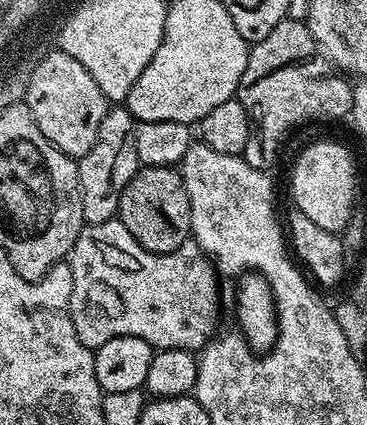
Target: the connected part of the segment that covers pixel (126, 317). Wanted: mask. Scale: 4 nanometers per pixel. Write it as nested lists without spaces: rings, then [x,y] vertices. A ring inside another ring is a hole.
[[[115,218],[83,226],[68,263],[72,270],[70,317],[80,342],[92,350],[112,338],[131,336],[142,338],[155,350],[179,348],[197,353],[219,331],[220,276],[193,242],[181,244],[174,252],[149,252]]]

